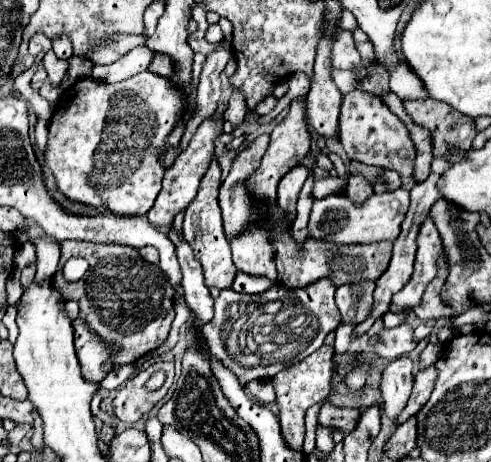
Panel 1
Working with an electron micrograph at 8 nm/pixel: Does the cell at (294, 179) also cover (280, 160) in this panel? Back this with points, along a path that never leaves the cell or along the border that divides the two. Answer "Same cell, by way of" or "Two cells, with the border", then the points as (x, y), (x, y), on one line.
Two cells, with the border (277, 202), (277, 186), (279, 185), (280, 179), (282, 179), (282, 177), (290, 169), (296, 168), (300, 164)

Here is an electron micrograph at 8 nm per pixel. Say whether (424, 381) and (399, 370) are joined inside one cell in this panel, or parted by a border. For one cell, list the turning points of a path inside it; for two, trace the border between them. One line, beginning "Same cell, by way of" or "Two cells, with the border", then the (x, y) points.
Two cells, with the border (396, 422), (397, 418), (400, 416), (400, 413), (402, 413), (402, 411), (406, 408), (406, 405), (408, 404), (415, 383), (415, 376)

